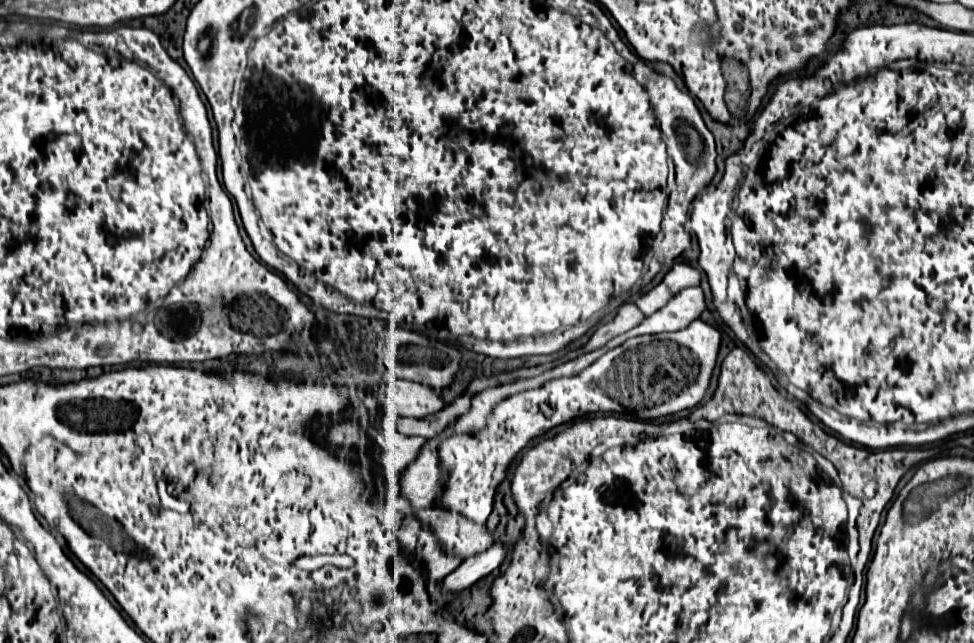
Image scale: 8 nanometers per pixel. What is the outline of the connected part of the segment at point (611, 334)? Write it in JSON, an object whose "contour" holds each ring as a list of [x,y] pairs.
{"contour":[[[629,302],[623,304],[623,306],[617,310],[617,314],[615,314],[615,318],[613,318],[611,322],[599,326],[599,328],[593,332],[593,336],[589,338],[589,342],[579,348],[579,354],[605,346],[605,342],[609,342],[611,338],[615,338],[615,336],[631,330],[633,326],[637,326],[637,324],[641,322],[641,318],[645,318],[645,316],[639,312],[639,308],[637,308],[635,304],[629,304]]]}

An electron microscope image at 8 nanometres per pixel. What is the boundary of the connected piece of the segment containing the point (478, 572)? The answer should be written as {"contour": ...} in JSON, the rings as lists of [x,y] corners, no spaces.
{"contour":[[[493,544],[489,550],[481,552],[481,556],[473,556],[469,560],[463,560],[459,568],[455,568],[449,576],[443,578],[443,590],[445,592],[461,592],[469,586],[473,586],[479,578],[491,574],[505,558],[505,548],[501,544]]]}

